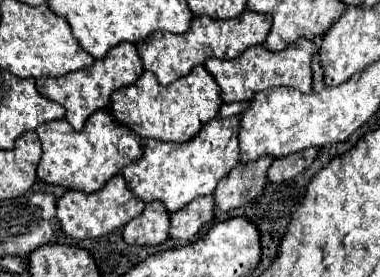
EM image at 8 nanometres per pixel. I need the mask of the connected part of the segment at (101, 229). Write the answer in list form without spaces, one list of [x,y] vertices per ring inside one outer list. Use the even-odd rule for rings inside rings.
[[[121,175],[111,177],[107,185],[95,193],[83,193],[77,189],[67,189],[65,195],[57,201],[57,219],[61,221],[63,231],[73,239],[85,239],[85,237],[101,237],[107,235],[123,225],[127,225],[131,219],[141,215],[145,209],[143,199],[135,197]]]

